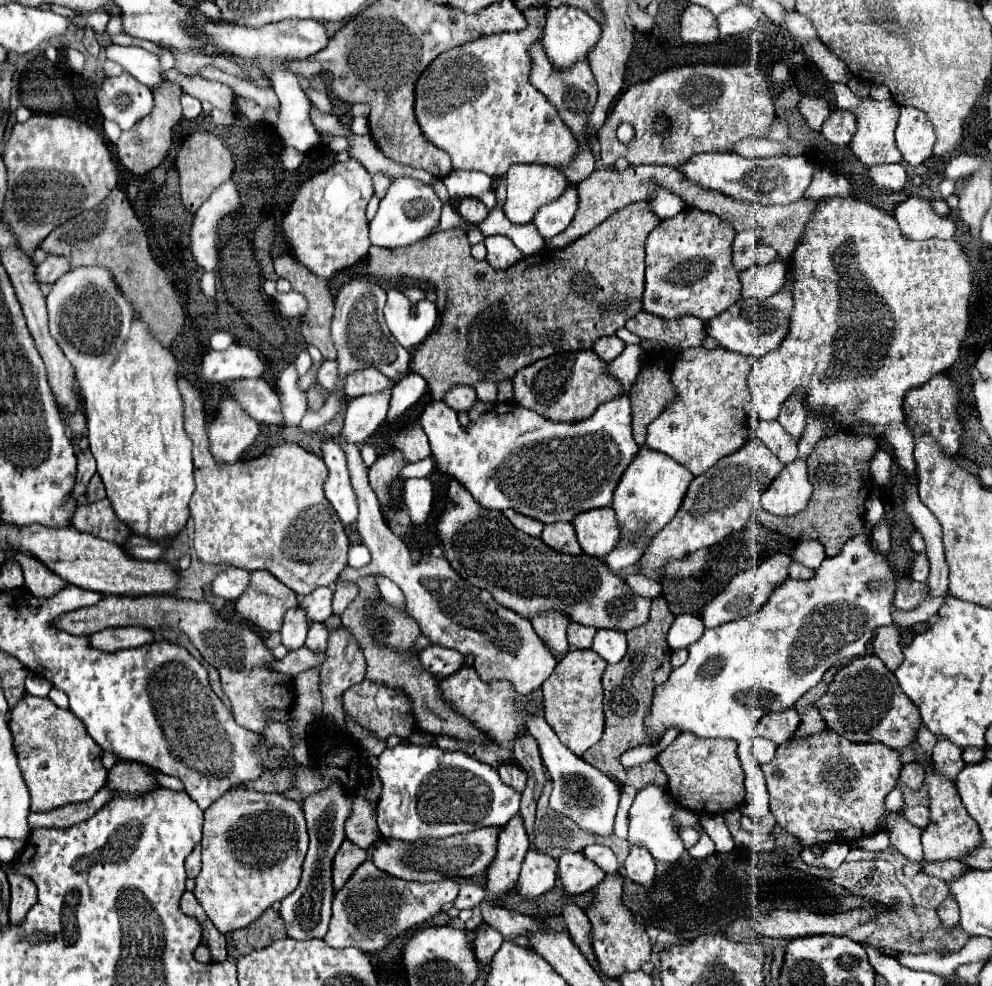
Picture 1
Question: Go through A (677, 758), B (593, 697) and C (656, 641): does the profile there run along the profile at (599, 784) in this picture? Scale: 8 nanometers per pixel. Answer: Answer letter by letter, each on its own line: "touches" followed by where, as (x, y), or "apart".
A: apart
B: touches (559, 738)
C: touches (600, 770)

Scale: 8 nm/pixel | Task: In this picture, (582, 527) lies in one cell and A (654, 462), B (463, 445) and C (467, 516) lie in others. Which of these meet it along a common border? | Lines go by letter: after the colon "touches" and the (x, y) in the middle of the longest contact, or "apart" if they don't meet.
A: touches (618, 528)
B: touches (588, 510)
C: touches (592, 555)

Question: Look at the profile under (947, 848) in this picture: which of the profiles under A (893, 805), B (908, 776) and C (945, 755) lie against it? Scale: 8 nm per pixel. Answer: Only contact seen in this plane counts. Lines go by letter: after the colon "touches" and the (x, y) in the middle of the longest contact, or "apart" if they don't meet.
A: apart
B: touches (923, 770)
C: touches (940, 771)

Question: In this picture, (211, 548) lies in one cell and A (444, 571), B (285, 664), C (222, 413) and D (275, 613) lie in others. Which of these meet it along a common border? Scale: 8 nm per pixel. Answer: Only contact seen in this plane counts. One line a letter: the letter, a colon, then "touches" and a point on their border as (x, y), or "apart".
A: touches (340, 573)
B: apart
C: touches (209, 450)
D: touches (278, 580)

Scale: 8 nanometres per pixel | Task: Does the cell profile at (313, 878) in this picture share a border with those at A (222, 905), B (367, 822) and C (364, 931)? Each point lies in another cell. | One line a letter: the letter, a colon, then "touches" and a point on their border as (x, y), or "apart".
A: touches (305, 854)
B: touches (347, 816)
C: touches (330, 915)

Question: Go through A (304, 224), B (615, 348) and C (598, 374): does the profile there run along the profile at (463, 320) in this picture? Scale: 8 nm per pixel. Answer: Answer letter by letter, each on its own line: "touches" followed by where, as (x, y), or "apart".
A: touches (367, 252)
B: touches (600, 337)
C: touches (549, 356)

